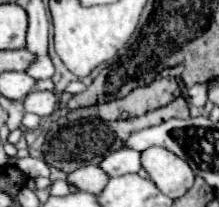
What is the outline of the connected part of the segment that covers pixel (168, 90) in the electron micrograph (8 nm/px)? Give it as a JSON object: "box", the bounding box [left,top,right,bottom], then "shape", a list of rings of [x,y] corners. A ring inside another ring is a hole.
{"box":[98,78,182,120],"shape":[[[156,78],[152,84],[142,86],[140,90],[132,90],[126,98],[116,102],[106,102],[98,106],[100,118],[104,120],[122,120],[132,116],[142,116],[150,110],[162,108],[174,100],[174,84],[176,84],[176,98],[182,94],[176,78]]]}

